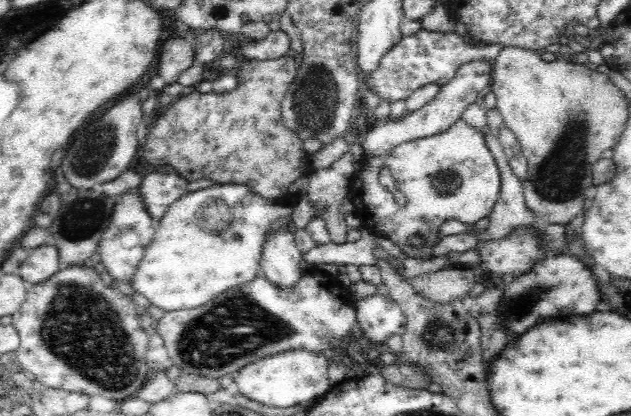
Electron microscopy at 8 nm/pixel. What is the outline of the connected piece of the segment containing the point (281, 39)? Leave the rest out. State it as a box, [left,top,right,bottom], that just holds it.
[239,29,290,60]

